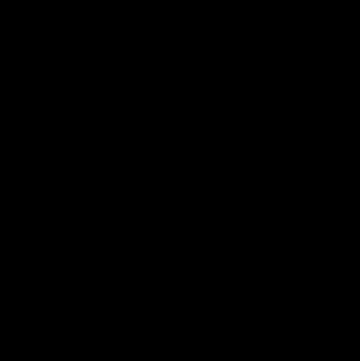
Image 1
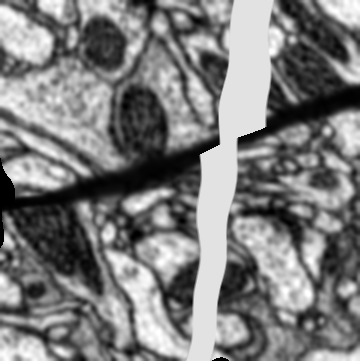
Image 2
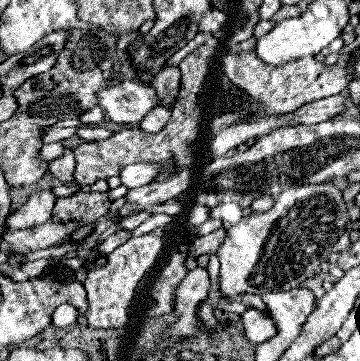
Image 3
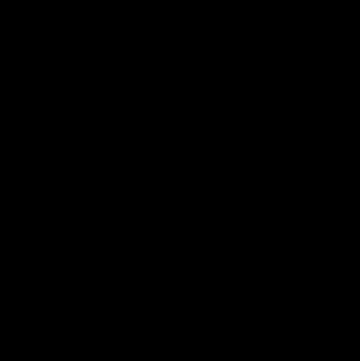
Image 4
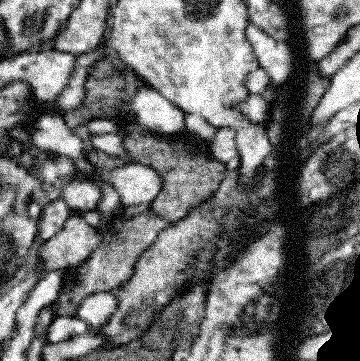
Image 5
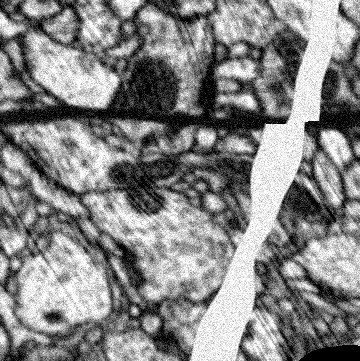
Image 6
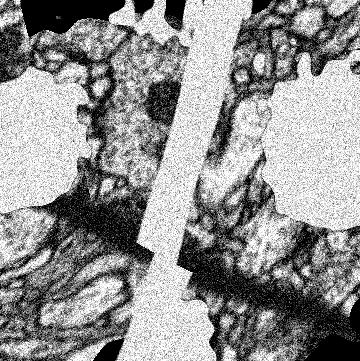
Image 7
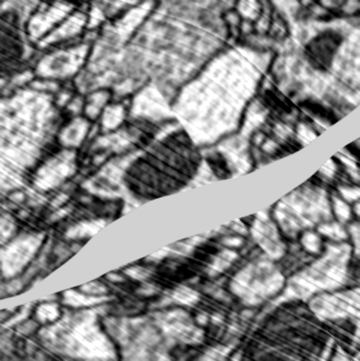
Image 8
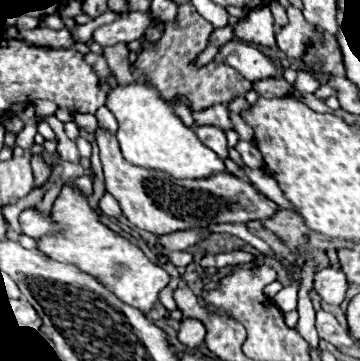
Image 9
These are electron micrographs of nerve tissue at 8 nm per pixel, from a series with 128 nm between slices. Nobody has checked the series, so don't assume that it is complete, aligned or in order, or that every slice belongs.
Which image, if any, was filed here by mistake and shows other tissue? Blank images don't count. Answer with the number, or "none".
5

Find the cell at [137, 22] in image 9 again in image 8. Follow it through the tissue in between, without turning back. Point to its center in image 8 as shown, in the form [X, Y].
[248, 9]

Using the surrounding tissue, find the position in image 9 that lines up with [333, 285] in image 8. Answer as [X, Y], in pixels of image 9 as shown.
[61, 252]

